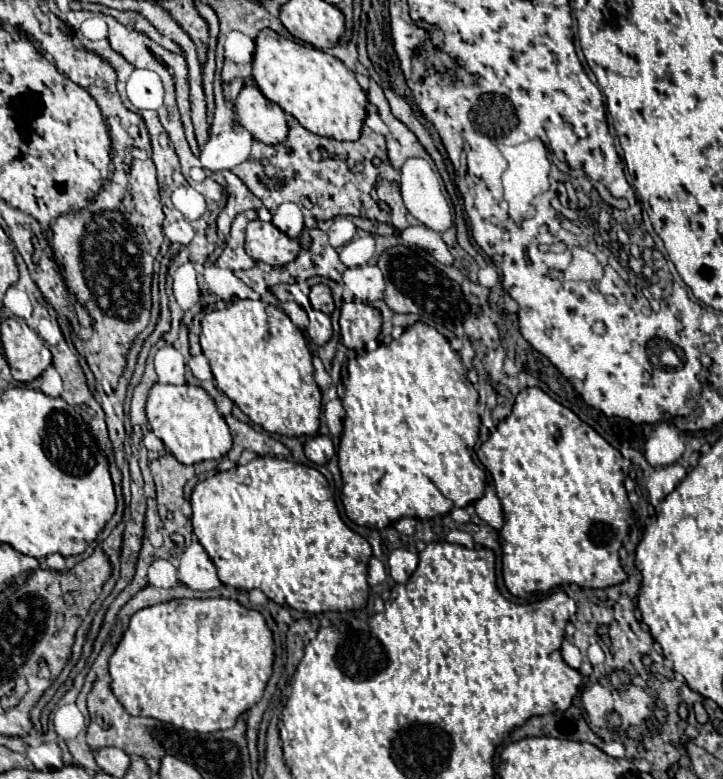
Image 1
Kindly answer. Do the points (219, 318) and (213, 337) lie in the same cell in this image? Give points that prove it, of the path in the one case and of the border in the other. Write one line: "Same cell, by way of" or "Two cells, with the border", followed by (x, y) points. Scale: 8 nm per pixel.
Same cell, by way of (213, 325)

